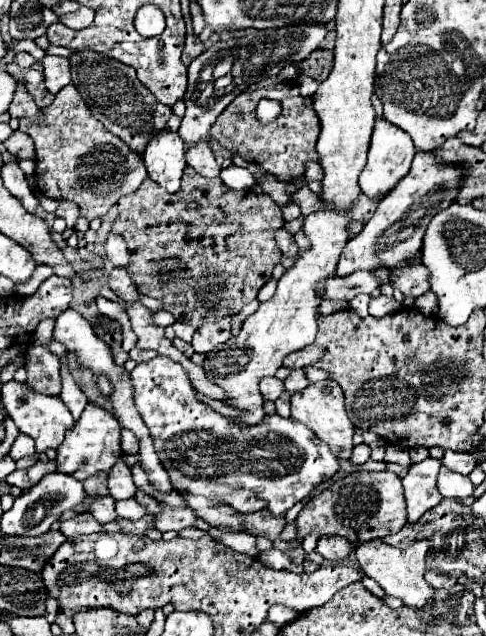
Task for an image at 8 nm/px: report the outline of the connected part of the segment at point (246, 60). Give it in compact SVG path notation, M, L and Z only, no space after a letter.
M326 23L288 25L278 29L256 31L200 53L188 67L188 87L184 93L186 115L178 129L180 137L184 139L184 145L188 147L198 139L208 139L212 123L224 111L224 107L230 105L234 97L238 97L246 87L250 87L250 83L258 83L258 79L266 77L276 77L286 65L298 65L300 61L304 61L312 51L320 47L326 33Z

